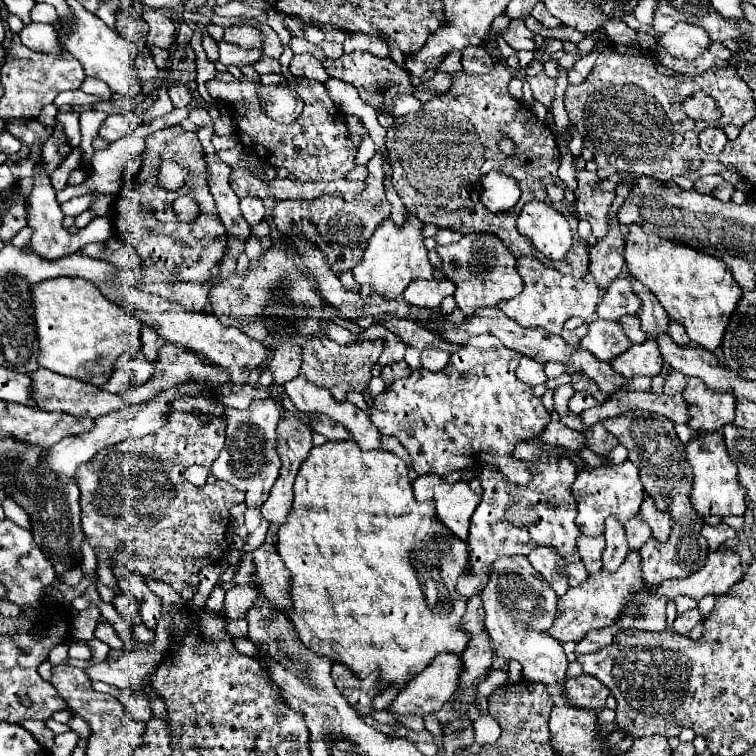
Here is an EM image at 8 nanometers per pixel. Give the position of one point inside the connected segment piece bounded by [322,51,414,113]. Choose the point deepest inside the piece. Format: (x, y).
(379, 80)

